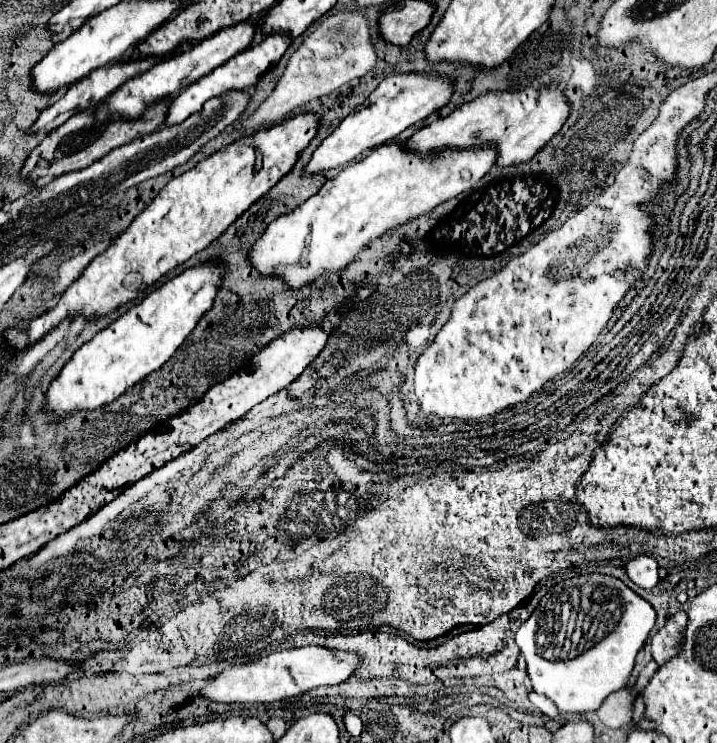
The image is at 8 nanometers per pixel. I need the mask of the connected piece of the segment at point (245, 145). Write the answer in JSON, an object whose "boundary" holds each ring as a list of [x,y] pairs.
{"boundary":[[[305,112],[299,116],[293,116],[281,124],[263,128],[251,136],[243,136],[239,140],[235,140],[233,144],[213,152],[211,156],[207,156],[205,160],[201,160],[197,166],[193,166],[191,170],[187,170],[185,174],[173,178],[159,194],[157,198],[131,222],[131,226],[117,236],[109,248],[99,254],[89,268],[83,272],[83,276],[79,280],[75,280],[59,298],[57,306],[45,310],[39,318],[31,320],[29,328],[25,330],[9,330],[5,334],[7,344],[9,346],[17,346],[19,350],[23,350],[29,344],[35,344],[37,340],[41,340],[49,330],[53,330],[55,326],[59,326],[63,320],[69,320],[77,314],[85,314],[85,316],[103,316],[113,312],[117,306],[137,298],[143,290],[149,288],[149,284],[157,282],[161,276],[165,276],[169,270],[173,270],[175,266],[183,264],[185,260],[189,260],[191,256],[195,256],[197,252],[201,252],[205,246],[209,246],[217,236],[221,236],[253,202],[261,200],[275,184],[277,180],[281,180],[281,176],[285,176],[297,162],[299,154],[303,152],[303,148],[309,146],[309,142],[313,140],[313,134],[317,134],[319,128],[319,114],[313,112]]]}

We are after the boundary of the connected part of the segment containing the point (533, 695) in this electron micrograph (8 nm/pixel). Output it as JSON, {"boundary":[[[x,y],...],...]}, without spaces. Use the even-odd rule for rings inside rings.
{"boundary":[[[529,692],[529,700],[531,700],[531,704],[537,708],[537,710],[541,710],[541,712],[549,712],[549,716],[553,716],[553,718],[557,718],[557,708],[555,708],[555,704],[553,702],[549,702],[545,696],[541,696],[541,694],[537,694],[537,692]]]}

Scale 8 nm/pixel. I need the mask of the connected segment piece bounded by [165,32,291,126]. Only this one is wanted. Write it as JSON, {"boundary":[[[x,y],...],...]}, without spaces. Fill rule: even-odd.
{"boundary":[[[277,32],[277,34],[269,34],[265,40],[259,40],[259,42],[253,42],[249,48],[245,48],[243,52],[235,54],[231,60],[227,60],[225,64],[221,64],[219,68],[215,68],[213,72],[209,72],[207,76],[203,76],[201,80],[193,82],[189,88],[185,88],[183,92],[179,92],[179,96],[173,98],[171,106],[169,106],[169,112],[167,112],[167,120],[165,120],[165,126],[173,126],[173,124],[179,124],[183,122],[185,118],[189,118],[191,114],[199,112],[201,106],[213,98],[213,96],[219,96],[219,94],[225,94],[229,90],[243,90],[243,88],[251,88],[259,82],[259,78],[277,64],[277,60],[281,60],[281,56],[285,54],[285,50],[289,48],[291,44],[291,36],[287,32]]]}

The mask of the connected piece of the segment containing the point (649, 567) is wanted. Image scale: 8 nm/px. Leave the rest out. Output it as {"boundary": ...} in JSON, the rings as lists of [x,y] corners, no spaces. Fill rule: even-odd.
{"boundary":[[[637,556],[625,564],[627,576],[641,588],[653,588],[659,582],[657,562],[651,556]]]}

